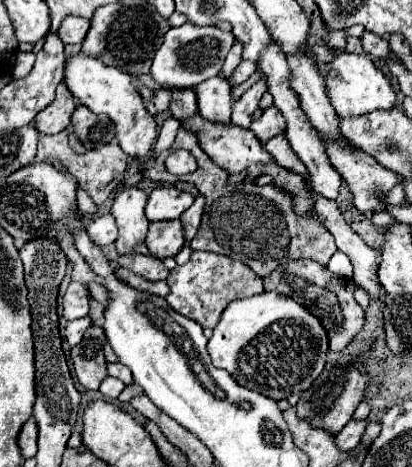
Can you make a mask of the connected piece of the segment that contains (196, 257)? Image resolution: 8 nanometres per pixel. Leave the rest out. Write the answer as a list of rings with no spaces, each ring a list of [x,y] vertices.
[[[194,251],[188,263],[178,265],[176,269],[170,271],[166,281],[170,285],[170,295],[166,297],[168,305],[174,311],[178,311],[180,315],[194,319],[202,327],[216,327],[222,311],[226,309],[226,305],[230,301],[260,295],[264,291],[262,277],[254,275],[254,271],[250,271],[250,267],[246,267],[244,263],[238,263],[226,255],[206,253],[206,251]]]

